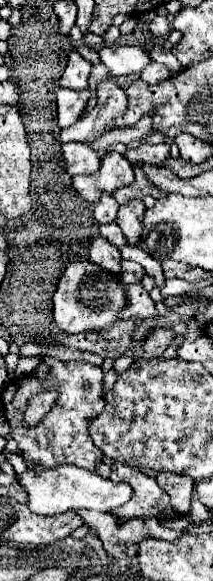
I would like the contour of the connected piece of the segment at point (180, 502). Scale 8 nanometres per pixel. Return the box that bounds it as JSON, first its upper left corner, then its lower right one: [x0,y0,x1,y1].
[157,474,195,514]

